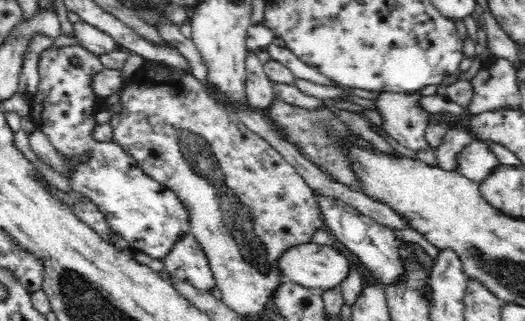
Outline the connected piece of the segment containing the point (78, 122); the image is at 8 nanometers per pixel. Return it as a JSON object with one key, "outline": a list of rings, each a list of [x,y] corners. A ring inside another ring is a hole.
{"outline":[[[47,46],[37,54],[37,69],[39,70],[39,86],[37,93],[29,100],[30,118],[34,126],[40,130],[60,152],[71,158],[77,158],[81,162],[81,166],[75,172],[75,178],[71,180],[73,189],[81,194],[90,204],[102,214],[105,224],[115,233],[122,236],[130,243],[130,250],[139,251],[147,254],[151,258],[163,259],[173,246],[181,240],[181,238],[191,233],[191,213],[187,203],[179,197],[179,193],[173,190],[173,187],[165,185],[153,179],[149,173],[145,173],[145,169],[139,165],[134,158],[132,152],[129,152],[122,144],[118,144],[115,140],[111,142],[100,142],[95,137],[95,128],[97,124],[97,114],[102,108],[93,108],[95,104],[103,104],[97,102],[99,96],[94,91],[94,81],[97,74],[104,69],[103,63],[99,59],[99,55],[93,54],[83,46]]]}

